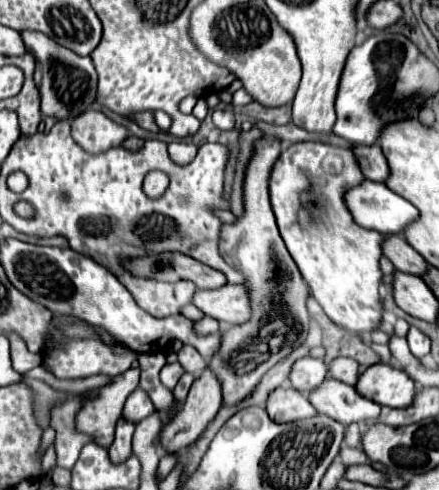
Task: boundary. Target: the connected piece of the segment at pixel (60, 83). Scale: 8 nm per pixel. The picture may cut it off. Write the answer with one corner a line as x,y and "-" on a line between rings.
22,33
22,39
28,53
36,55
34,81
42,97
42,113
46,117
56,119
76,119
86,109
90,109
92,103
96,101
96,85
98,85
92,59
76,55
74,51
50,41
42,33

